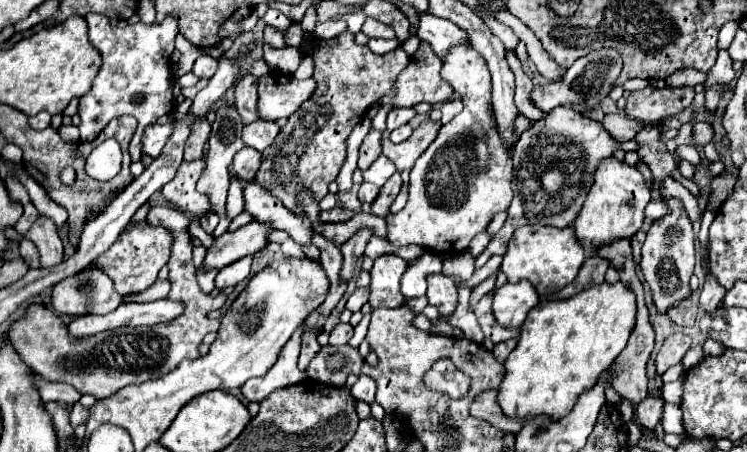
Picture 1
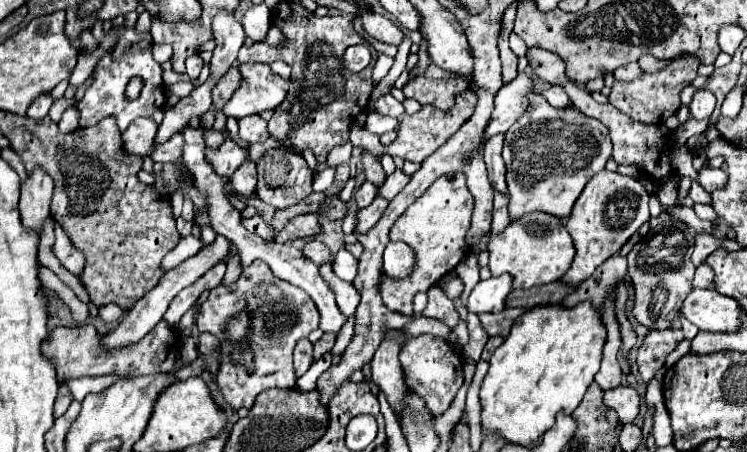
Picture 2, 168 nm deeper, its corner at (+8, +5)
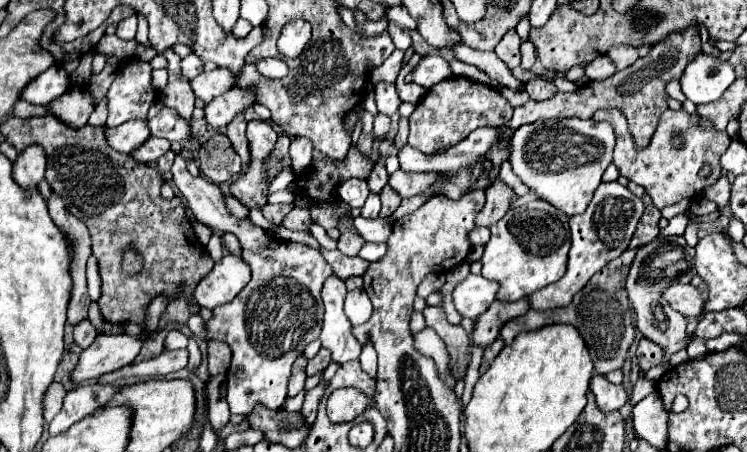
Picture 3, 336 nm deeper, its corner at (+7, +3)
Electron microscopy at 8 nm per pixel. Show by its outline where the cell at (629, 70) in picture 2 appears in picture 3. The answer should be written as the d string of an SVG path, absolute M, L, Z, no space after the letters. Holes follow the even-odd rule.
M615 46L609 50L609 58L615 62L617 70L625 70L639 58L639 54L633 46Z

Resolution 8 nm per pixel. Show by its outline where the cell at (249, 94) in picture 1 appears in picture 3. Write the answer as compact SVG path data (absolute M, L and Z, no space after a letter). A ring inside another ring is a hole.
M215 68L211 72L199 74L191 82L191 88L197 98L201 98L205 104L209 104L211 100L221 96L223 92L231 90L233 84L235 84L235 76L231 72L227 72L227 68Z

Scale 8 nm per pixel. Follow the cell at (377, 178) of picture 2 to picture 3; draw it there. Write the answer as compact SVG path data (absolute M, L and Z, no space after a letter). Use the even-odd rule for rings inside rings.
M389 184L383 188L383 192L381 192L379 196L381 196L381 202L383 202L379 216L381 216L381 218L387 218L387 216L391 216L391 214L397 210L397 206L401 204L401 198L391 190Z

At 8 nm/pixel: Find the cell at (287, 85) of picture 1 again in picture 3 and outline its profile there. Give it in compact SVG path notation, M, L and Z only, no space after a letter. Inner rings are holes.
M235 86L205 106L205 120L211 128L225 128L235 116L239 116L239 112L245 112L255 104L257 92L253 86L249 88Z

